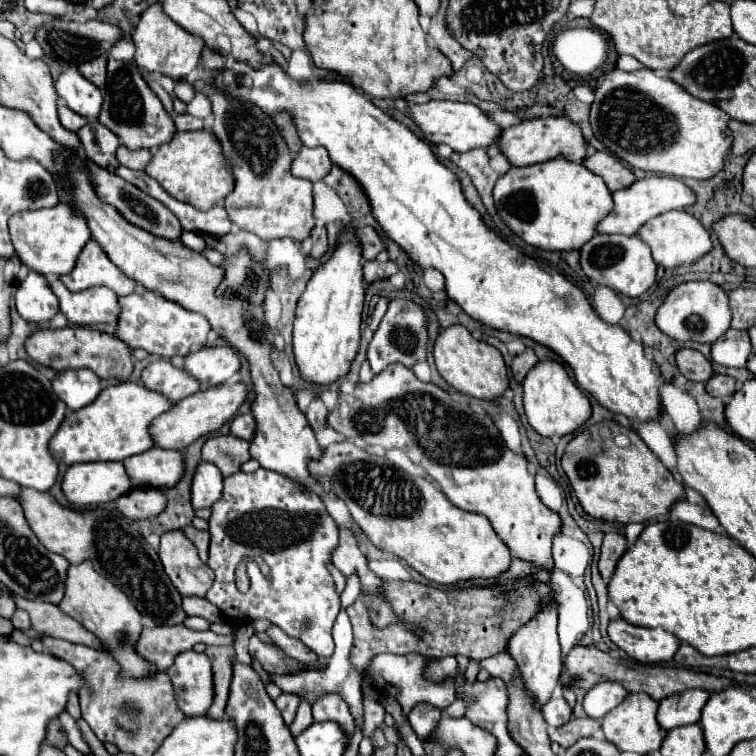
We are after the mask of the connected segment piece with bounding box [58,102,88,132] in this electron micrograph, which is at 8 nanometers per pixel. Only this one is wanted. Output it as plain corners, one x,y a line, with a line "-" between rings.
58,104
58,114
60,114
60,122
62,122
62,126
64,128
68,128
68,130
72,130
72,132
78,132
88,120
84,118
84,116
80,116
80,114
76,114
76,112
72,112
66,104

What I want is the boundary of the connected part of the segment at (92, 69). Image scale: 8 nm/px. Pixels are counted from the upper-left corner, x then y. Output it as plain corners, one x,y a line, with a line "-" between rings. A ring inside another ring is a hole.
98,56
96,60
88,60
88,62
80,64
78,70
92,84
96,84
98,88
104,88
104,84
106,84
106,56

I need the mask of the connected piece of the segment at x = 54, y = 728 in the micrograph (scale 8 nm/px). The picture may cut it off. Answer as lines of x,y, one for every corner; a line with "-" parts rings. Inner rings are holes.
58,718
56,720
50,720
48,722
48,728
46,728
46,744
52,744
56,748
62,748
66,742
68,740
66,740
66,734
64,734

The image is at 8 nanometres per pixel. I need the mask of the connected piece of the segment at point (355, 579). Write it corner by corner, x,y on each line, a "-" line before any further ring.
356,574
351,575
347,579
346,587
340,594
341,609
346,609
361,594
360,579

